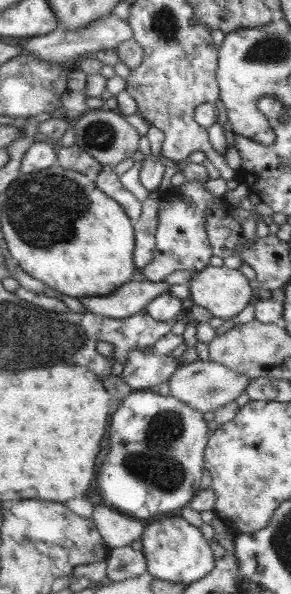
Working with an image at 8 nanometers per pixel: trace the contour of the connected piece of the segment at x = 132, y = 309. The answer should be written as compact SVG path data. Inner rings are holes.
M128 281L108 295L76 298L88 312L122 319L144 311L154 297L168 292L169 287L165 281Z

